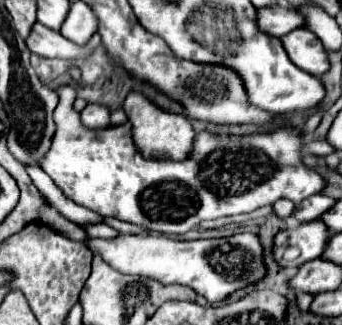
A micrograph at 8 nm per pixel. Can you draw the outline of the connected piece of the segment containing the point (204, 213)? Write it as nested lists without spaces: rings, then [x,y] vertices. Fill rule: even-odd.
[[[60,87],[58,93],[60,103],[54,111],[56,133],[46,157],[42,157],[40,167],[70,201],[88,207],[102,217],[116,217],[162,235],[182,235],[200,221],[250,213],[258,207],[274,205],[278,199],[290,199],[294,205],[300,205],[306,197],[316,195],[326,187],[326,179],[316,169],[302,163],[306,139],[292,125],[282,125],[268,133],[254,135],[212,135],[208,131],[200,131],[194,139],[190,155],[184,161],[146,159],[132,141],[130,121],[122,125],[108,125],[104,129],[88,129],[82,125],[80,113],[74,109],[74,89]]]

